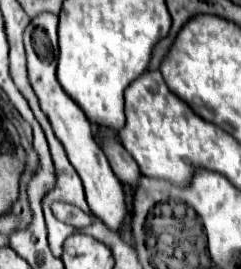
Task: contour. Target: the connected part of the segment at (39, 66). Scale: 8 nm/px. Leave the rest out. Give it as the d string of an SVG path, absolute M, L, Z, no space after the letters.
M27 54L27 70L29 70L29 82L39 98L39 104L43 108L43 112L49 116L49 122L55 130L55 136L61 140L61 144L65 146L65 152L69 156L69 162L73 164L73 168L77 170L83 186L85 186L85 196L87 196L87 204L93 212L95 218L99 218L101 222L105 222L105 226L109 230L115 230L117 234L121 234L121 228L125 224L125 218L129 216L127 210L127 202L125 202L125 192L121 182L117 180L117 176L111 170L111 164L107 160L107 156L103 154L103 150L97 146L97 142L93 140L91 134L91 124L87 122L83 110L79 110L79 106L63 92L63 88L59 86L57 78L55 78L55 66L57 66L57 58L47 58L47 54L43 54L45 58L41 58L39 54Z

